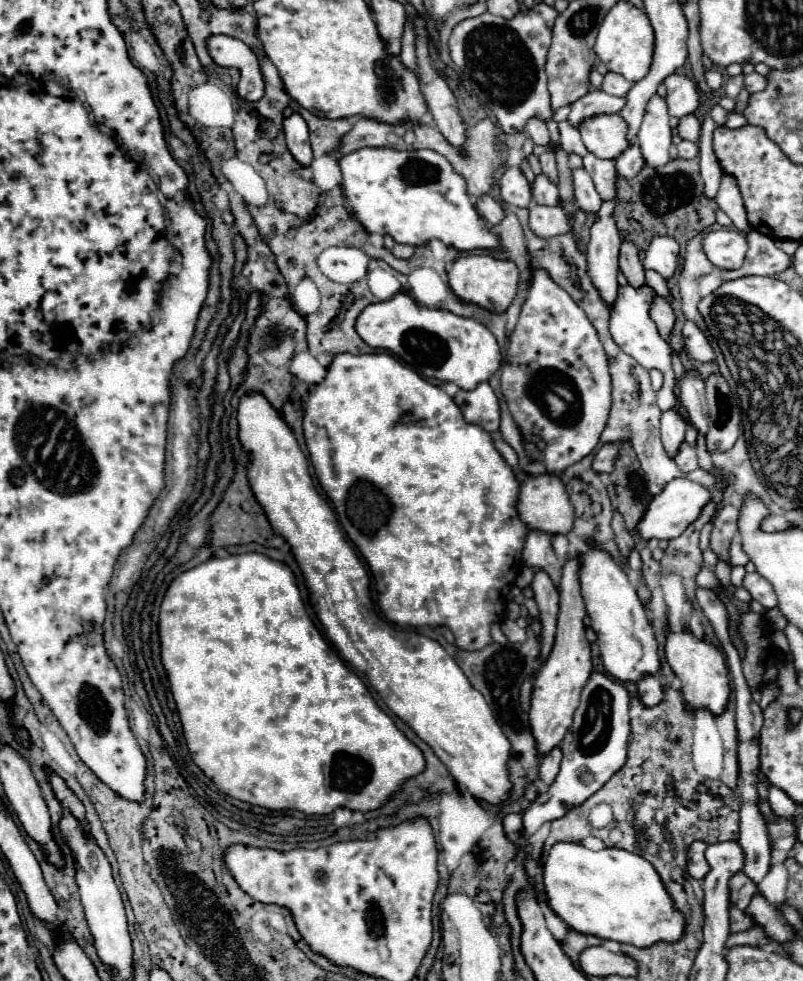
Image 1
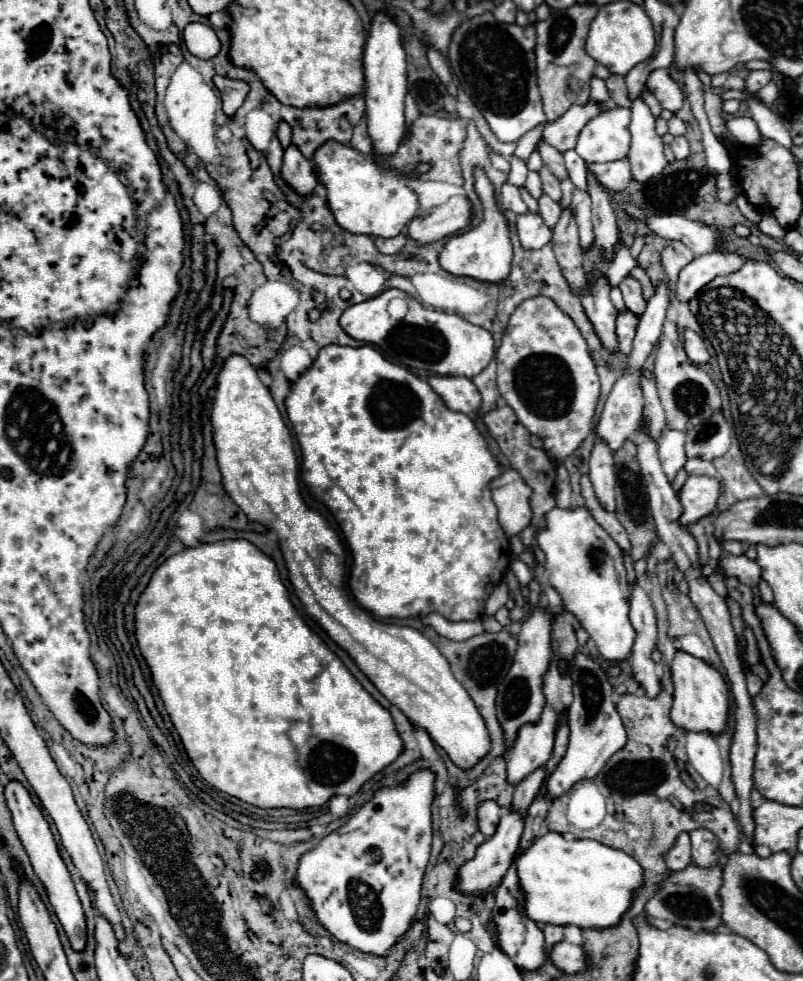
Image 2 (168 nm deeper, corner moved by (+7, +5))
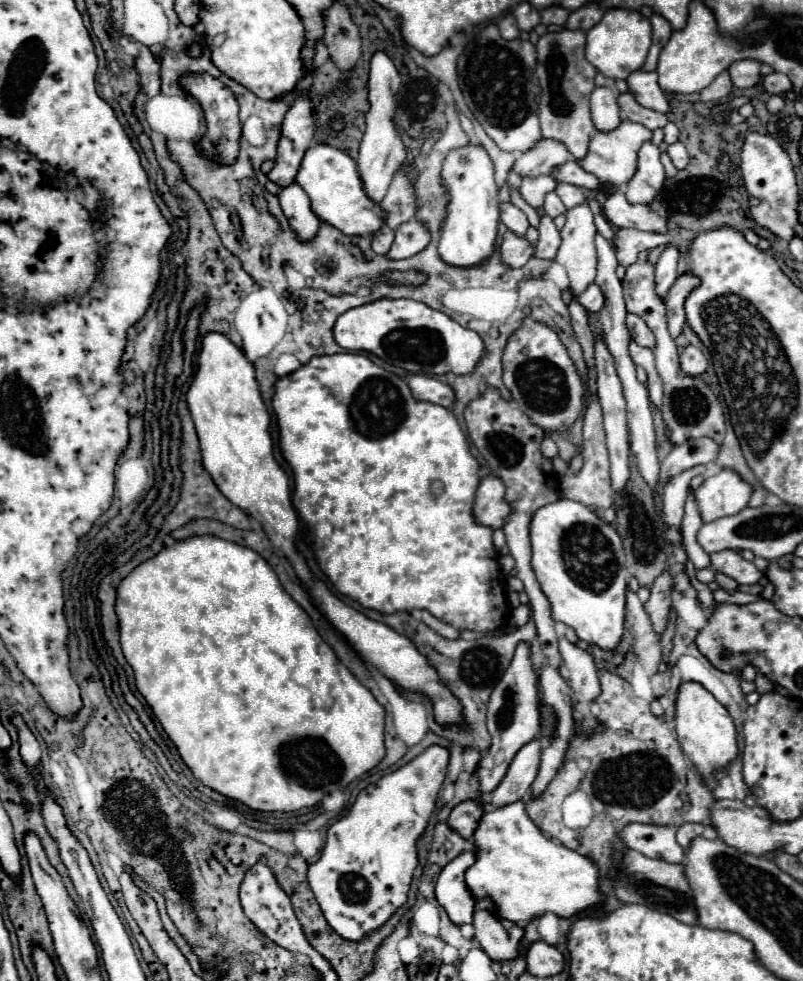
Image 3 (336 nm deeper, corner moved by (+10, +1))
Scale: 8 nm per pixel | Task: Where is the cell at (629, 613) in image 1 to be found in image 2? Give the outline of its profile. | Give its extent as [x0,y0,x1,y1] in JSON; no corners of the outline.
[536,507,636,659]

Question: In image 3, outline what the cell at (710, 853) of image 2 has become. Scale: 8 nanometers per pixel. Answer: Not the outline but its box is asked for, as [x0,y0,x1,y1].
[677,823,703,849]

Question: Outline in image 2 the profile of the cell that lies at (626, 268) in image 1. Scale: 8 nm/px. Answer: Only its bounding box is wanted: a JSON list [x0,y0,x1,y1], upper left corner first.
[620,277,646,315]

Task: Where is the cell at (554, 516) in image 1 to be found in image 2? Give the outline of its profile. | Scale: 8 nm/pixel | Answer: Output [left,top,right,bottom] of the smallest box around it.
[490,469,532,537]

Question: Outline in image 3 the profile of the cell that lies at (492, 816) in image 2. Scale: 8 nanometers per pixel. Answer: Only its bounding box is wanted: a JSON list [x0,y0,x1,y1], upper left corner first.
[449,801,483,839]

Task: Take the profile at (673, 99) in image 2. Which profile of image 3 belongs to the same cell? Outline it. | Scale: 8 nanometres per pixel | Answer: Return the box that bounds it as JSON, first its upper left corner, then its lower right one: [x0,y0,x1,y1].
[627,71,669,113]

